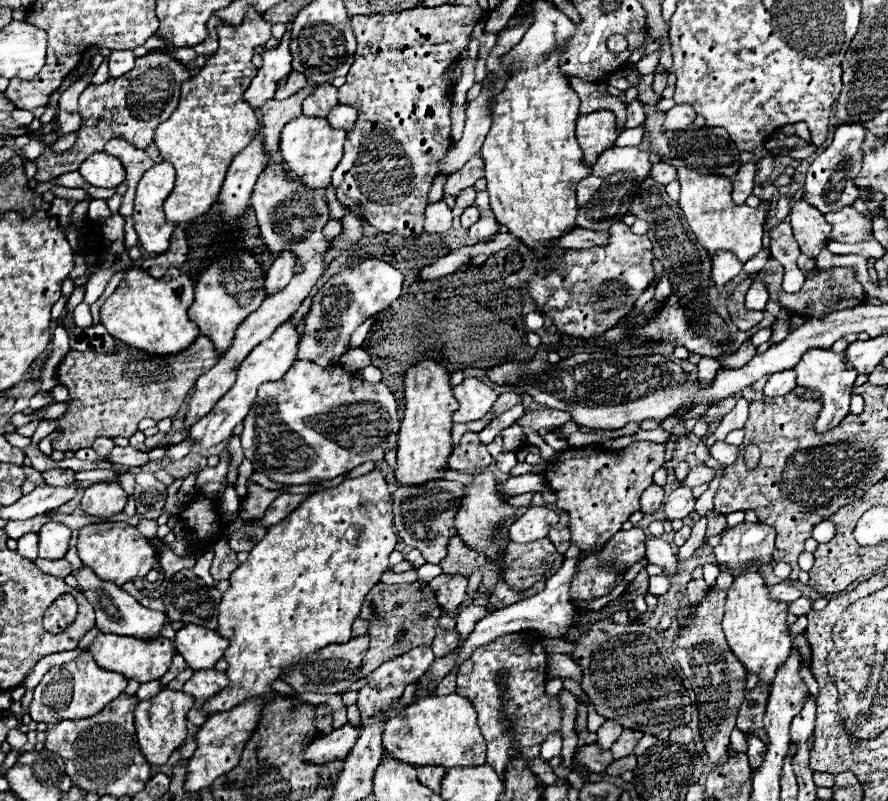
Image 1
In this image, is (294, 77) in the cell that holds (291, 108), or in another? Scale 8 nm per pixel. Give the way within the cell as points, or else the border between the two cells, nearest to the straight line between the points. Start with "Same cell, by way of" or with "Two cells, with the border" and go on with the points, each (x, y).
Two cells, with the border (274, 99), (281, 101), (286, 100), (291, 96), (297, 95), (297, 92), (300, 92), (306, 86), (306, 83), (308, 83)

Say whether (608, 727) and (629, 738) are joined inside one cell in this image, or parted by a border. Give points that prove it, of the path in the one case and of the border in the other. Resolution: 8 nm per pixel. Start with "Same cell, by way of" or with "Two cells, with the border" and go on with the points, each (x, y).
Two cells, with the border (611, 749), (624, 729)

